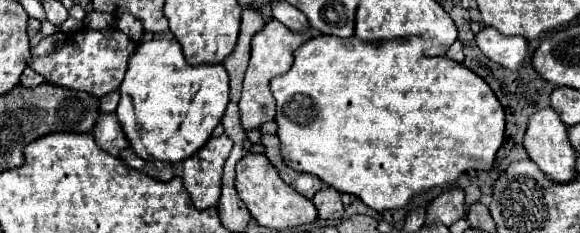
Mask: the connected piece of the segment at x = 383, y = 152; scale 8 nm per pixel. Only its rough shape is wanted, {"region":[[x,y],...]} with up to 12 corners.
{"region":[[316,36],[282,158],[374,210],[492,170],[506,114],[422,38]]}

